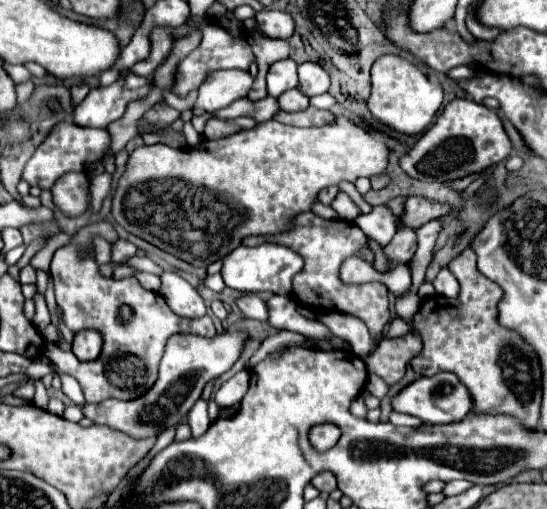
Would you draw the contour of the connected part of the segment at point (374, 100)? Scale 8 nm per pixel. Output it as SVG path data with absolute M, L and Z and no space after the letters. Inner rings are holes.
M385 54L375 60L371 68L371 84L371 96L367 100L371 114L401 134L423 132L443 102L443 88L433 84L415 64L395 54Z

